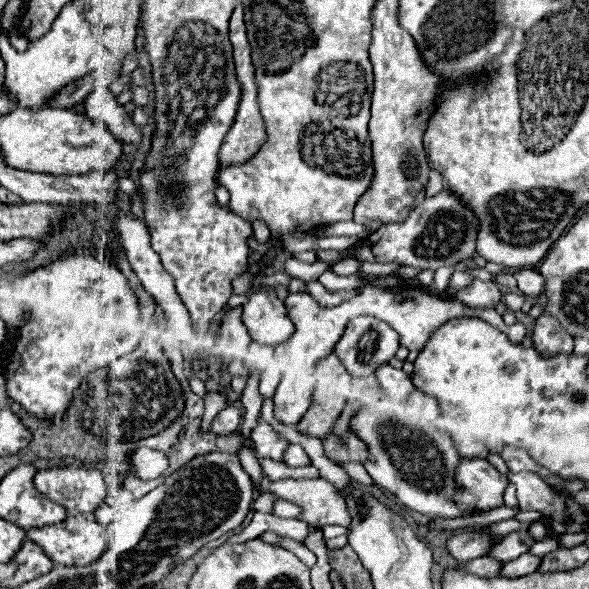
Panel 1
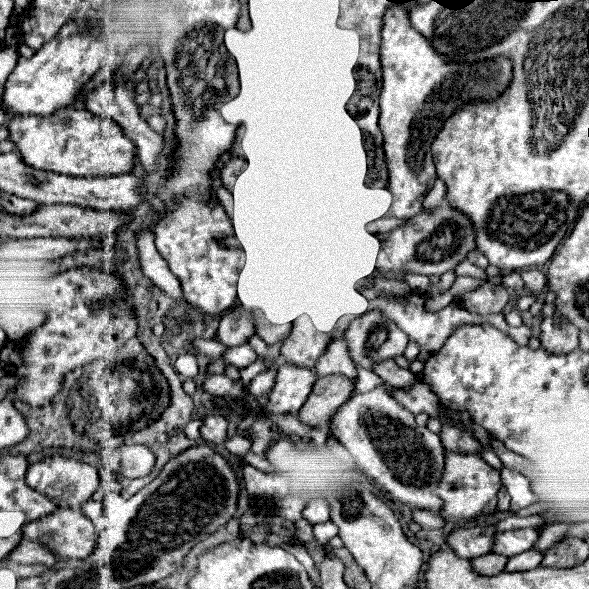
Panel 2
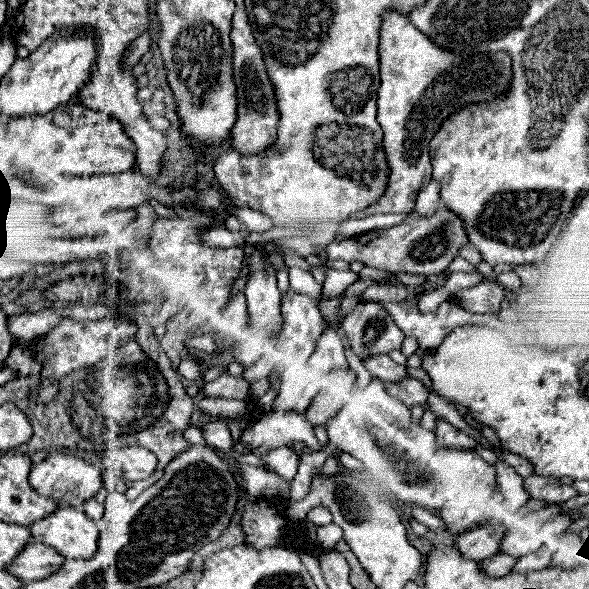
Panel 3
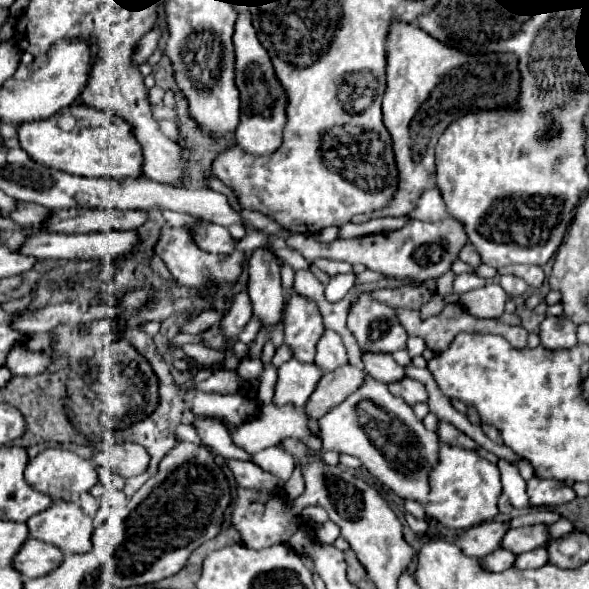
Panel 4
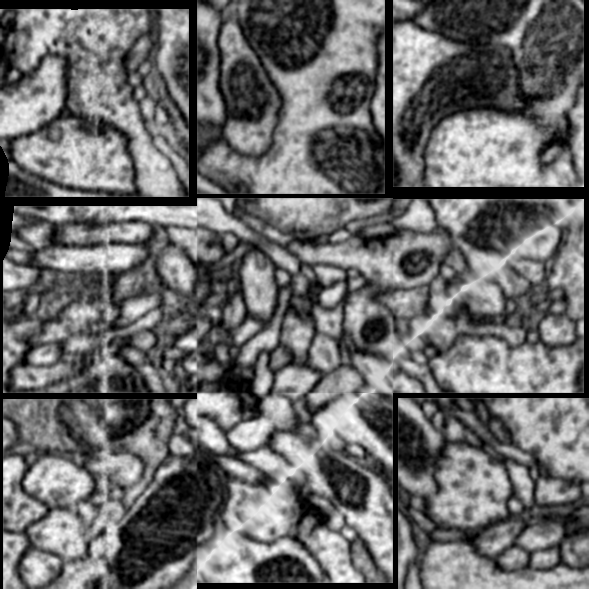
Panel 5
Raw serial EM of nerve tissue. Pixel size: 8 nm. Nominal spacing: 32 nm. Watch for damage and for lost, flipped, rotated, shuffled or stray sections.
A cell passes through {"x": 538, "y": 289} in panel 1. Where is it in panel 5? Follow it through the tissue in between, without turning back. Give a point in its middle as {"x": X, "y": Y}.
{"x": 534, "y": 271}

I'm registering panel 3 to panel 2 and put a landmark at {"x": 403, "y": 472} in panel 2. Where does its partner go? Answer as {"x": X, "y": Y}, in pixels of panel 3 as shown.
{"x": 407, "y": 474}

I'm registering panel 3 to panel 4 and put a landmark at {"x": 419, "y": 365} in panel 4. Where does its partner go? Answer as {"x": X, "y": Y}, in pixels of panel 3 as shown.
{"x": 415, "y": 362}

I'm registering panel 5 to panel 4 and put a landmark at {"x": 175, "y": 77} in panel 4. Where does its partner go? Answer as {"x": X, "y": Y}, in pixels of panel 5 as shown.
{"x": 163, "y": 90}

